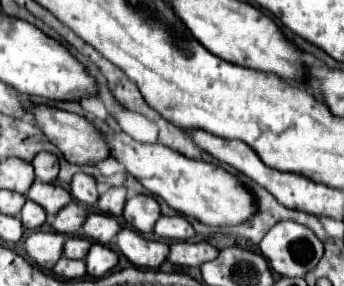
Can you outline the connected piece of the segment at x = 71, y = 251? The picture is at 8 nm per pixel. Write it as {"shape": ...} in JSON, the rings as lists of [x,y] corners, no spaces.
{"shape":[[[69,236],[65,240],[65,246],[63,246],[63,256],[67,256],[67,258],[85,258],[89,248],[91,248],[91,242],[87,238]]]}

